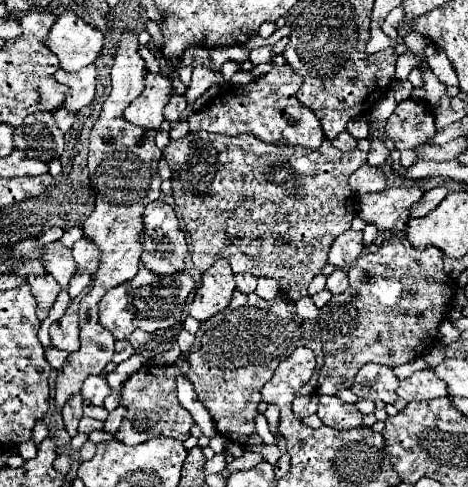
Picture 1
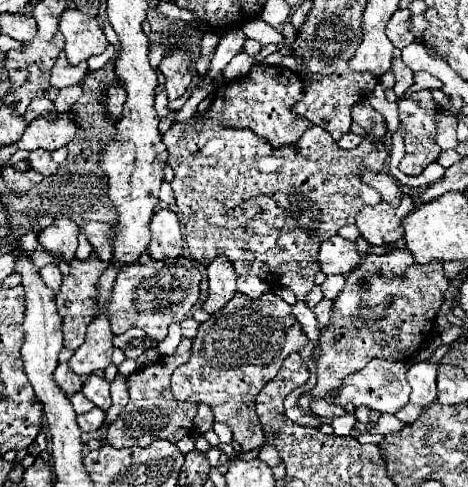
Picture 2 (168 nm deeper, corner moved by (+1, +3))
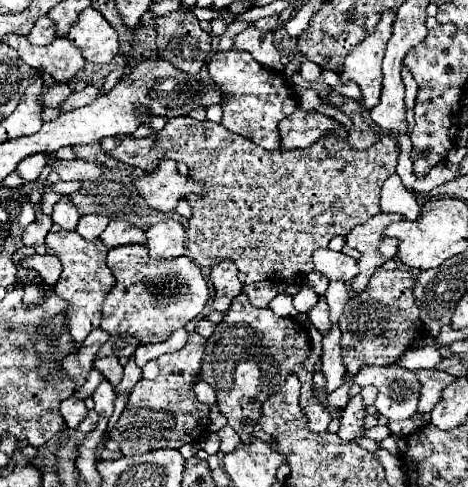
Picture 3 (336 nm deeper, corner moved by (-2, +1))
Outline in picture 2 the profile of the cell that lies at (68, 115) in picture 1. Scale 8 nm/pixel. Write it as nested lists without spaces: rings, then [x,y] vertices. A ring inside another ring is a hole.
[[[81,84],[79,86],[73,86],[73,88],[63,88],[61,92],[59,92],[59,96],[53,100],[53,104],[55,104],[55,108],[59,110],[59,112],[69,112],[71,108],[73,108],[73,104],[77,102],[81,98]]]

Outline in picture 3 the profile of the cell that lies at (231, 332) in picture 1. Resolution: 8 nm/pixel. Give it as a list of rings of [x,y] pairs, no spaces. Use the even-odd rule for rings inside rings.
[[[240,294],[234,298],[230,310],[226,312],[224,320],[216,326],[214,334],[210,340],[206,340],[206,356],[202,360],[202,372],[198,376],[198,380],[206,380],[208,384],[212,384],[214,392],[216,392],[216,402],[220,412],[228,418],[228,424],[238,432],[240,440],[244,440],[246,444],[250,442],[252,430],[256,420],[260,418],[262,412],[262,404],[276,394],[276,390],[280,390],[284,386],[284,380],[288,374],[296,374],[302,382],[302,410],[310,416],[310,430],[312,432],[324,432],[328,428],[328,420],[330,414],[322,408],[322,404],[314,398],[312,394],[312,374],[308,370],[304,370],[304,360],[310,356],[310,338],[306,334],[306,328],[294,320],[294,318],[280,318],[276,316],[270,308],[256,308],[248,302],[248,296]]]

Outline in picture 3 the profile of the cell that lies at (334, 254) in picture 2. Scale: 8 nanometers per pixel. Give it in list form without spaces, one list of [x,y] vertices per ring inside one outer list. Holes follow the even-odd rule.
[[[318,248],[314,252],[314,264],[316,264],[316,270],[322,272],[328,280],[350,282],[360,272],[354,258],[350,258],[342,252],[332,252],[330,248]]]

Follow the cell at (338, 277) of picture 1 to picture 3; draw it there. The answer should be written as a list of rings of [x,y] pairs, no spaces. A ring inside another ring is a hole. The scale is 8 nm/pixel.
[[[338,280],[338,282],[330,282],[324,298],[326,298],[328,306],[330,306],[330,320],[332,320],[334,324],[338,324],[338,318],[342,316],[342,310],[344,310],[344,306],[346,306],[348,298],[350,298],[348,286],[346,286],[344,282],[340,282],[340,280]]]

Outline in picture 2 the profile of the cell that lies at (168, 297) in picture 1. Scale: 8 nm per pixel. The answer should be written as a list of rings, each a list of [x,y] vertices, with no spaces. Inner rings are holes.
[[[145,250],[137,264],[125,266],[115,284],[109,300],[109,320],[113,334],[123,334],[129,328],[143,328],[147,336],[155,340],[163,340],[167,336],[167,328],[173,322],[183,322],[197,298],[199,298],[199,282],[201,272],[187,258],[169,258],[169,260],[153,260]]]

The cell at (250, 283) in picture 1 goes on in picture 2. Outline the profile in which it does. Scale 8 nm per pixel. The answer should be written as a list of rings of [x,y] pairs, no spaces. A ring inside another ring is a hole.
[[[239,276],[237,278],[237,290],[249,298],[259,298],[261,294],[265,294],[269,290],[269,286],[265,280],[261,280],[257,276]]]

